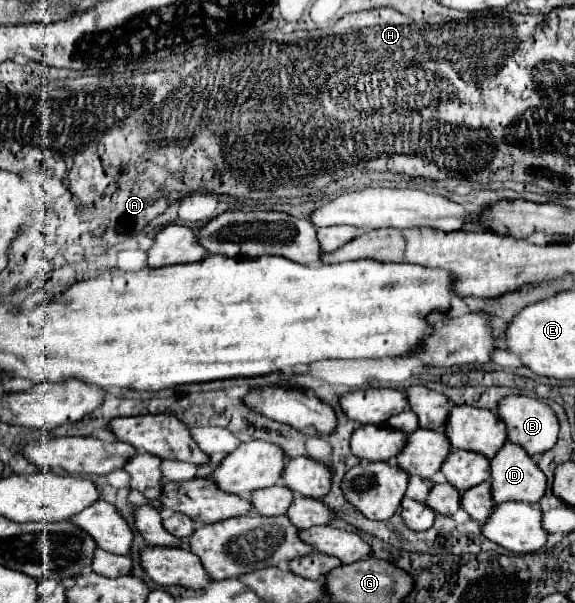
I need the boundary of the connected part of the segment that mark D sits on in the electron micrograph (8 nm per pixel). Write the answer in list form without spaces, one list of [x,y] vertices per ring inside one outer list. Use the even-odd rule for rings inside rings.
[[[507,442],[491,460],[491,490],[497,504],[507,500],[537,504],[547,490],[547,476],[523,448]]]

